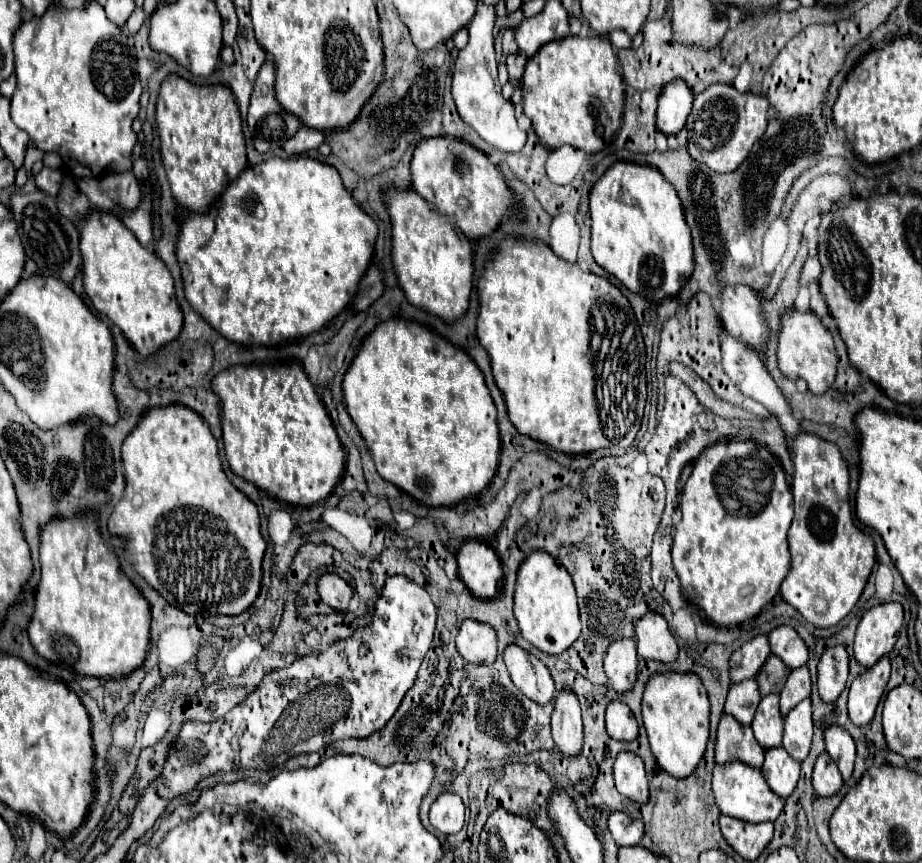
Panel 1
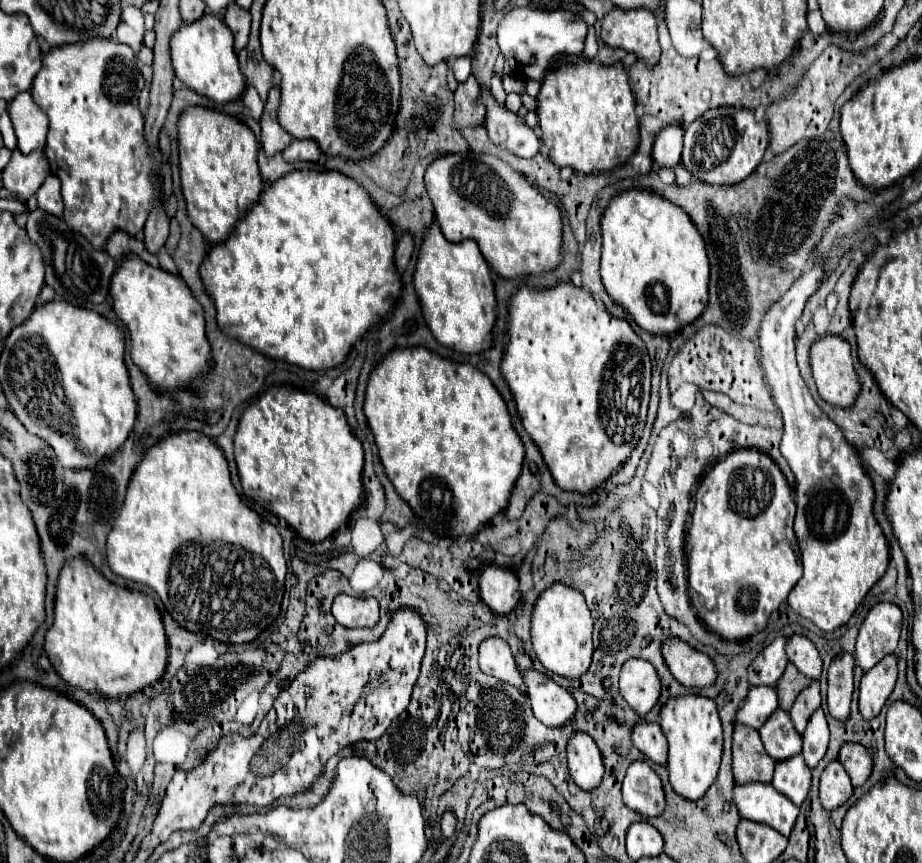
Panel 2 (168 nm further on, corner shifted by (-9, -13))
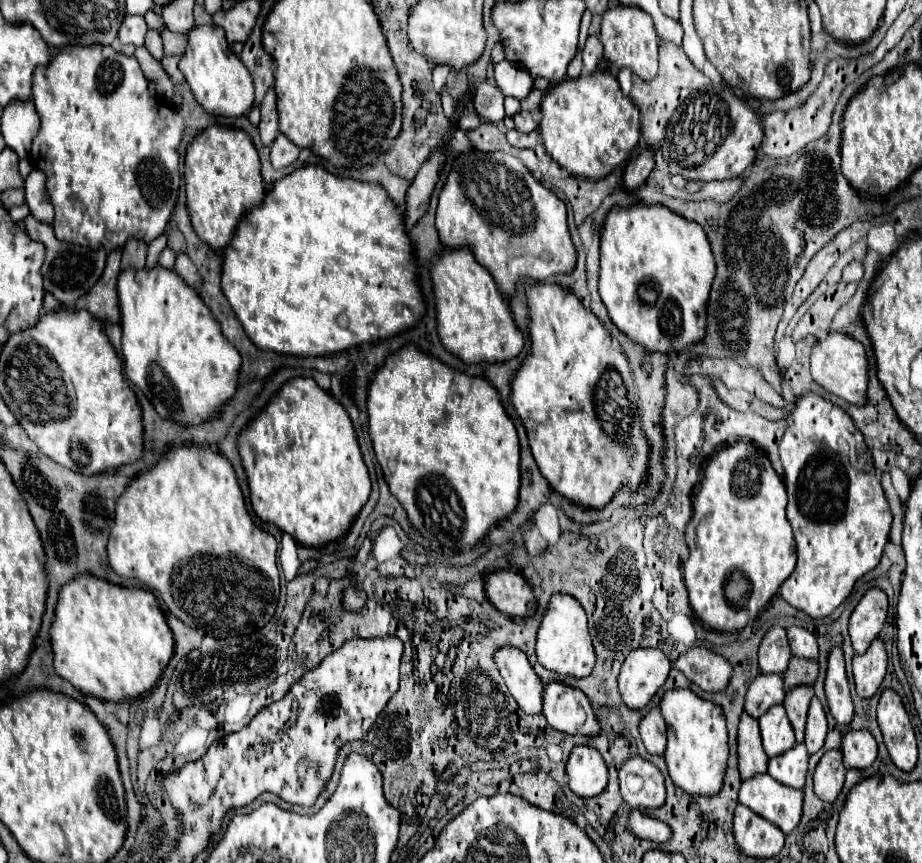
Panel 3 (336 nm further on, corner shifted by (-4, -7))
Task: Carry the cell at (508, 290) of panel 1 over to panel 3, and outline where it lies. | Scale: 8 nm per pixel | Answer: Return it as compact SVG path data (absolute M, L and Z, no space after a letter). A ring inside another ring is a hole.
M537 283L533 287L527 285L525 295L529 307L531 347L511 381L511 405L525 423L535 461L551 487L577 505L601 509L617 493L619 485L637 487L647 465L649 445L643 437L635 405L635 383L627 383L627 379L631 379L629 361L625 353L613 345L611 333L589 309L583 307L575 293L561 285ZM609 367L619 371L623 383L599 383L603 371Z

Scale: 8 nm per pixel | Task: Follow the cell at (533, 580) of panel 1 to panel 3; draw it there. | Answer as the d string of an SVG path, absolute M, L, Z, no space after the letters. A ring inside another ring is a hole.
M555 593L549 601L549 607L541 619L539 631L537 631L537 659L543 667L571 677L587 677L593 671L595 665L595 651L587 627L587 617L581 607L581 603L567 595L567 593Z

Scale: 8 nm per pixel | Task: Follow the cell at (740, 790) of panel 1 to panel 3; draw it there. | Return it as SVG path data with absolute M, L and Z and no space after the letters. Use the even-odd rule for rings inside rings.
M755 775L741 781L739 801L763 819L775 823L783 833L791 833L801 819L803 791L775 781L771 775Z

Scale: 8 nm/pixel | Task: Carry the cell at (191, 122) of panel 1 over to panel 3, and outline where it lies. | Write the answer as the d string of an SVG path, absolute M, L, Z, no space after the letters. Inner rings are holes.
M225 125L207 127L195 135L185 153L185 191L195 233L209 247L223 249L231 241L239 217L265 197L259 155L249 135L243 129Z

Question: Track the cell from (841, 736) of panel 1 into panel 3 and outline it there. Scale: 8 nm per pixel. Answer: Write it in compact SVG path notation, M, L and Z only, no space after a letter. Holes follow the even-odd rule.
M849 731L841 739L843 763L849 769L867 769L877 759L877 741L869 731Z

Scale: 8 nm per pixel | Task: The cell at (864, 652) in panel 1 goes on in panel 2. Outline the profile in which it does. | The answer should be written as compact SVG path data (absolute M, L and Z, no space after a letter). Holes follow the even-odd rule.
M882 601L876 603L858 631L856 641L856 663L868 671L880 661L880 657L892 653L900 639L902 611L898 605Z

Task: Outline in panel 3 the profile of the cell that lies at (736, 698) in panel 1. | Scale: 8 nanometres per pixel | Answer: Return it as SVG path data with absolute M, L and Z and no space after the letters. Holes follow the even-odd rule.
M759 673L755 681L749 685L749 691L745 695L745 711L759 719L763 713L767 713L771 707L781 705L785 697L783 691L783 675L763 675Z

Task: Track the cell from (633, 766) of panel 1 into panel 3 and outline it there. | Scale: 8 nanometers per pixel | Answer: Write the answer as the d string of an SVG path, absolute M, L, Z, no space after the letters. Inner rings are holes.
M639 755L627 759L619 769L621 797L639 811L665 803L665 783L661 771Z

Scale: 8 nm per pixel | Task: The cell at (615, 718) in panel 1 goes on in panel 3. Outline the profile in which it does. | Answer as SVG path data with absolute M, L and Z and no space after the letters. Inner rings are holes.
M655 707L651 709L641 725L639 725L639 733L641 733L641 739L643 739L643 745L645 749L651 753L651 755L663 755L665 753L665 745L667 745L667 727L665 727L665 721L663 721L663 715L661 711Z

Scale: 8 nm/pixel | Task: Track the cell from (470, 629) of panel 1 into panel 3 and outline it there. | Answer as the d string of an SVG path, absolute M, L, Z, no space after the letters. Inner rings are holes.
M499 647L493 659L519 707L529 715L541 713L543 683L535 675L525 653L515 647Z

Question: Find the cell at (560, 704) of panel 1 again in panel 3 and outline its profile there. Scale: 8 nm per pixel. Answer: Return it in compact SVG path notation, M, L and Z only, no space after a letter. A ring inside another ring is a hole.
M579 745L571 749L567 777L573 793L579 797L595 797L607 787L607 765L597 749Z

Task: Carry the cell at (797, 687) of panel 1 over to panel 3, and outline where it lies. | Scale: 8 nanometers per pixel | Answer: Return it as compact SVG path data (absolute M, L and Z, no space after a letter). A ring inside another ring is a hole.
M795 687L785 695L785 701L783 701L783 707L787 709L797 743L803 743L807 707L809 707L811 697L813 697L813 687Z

